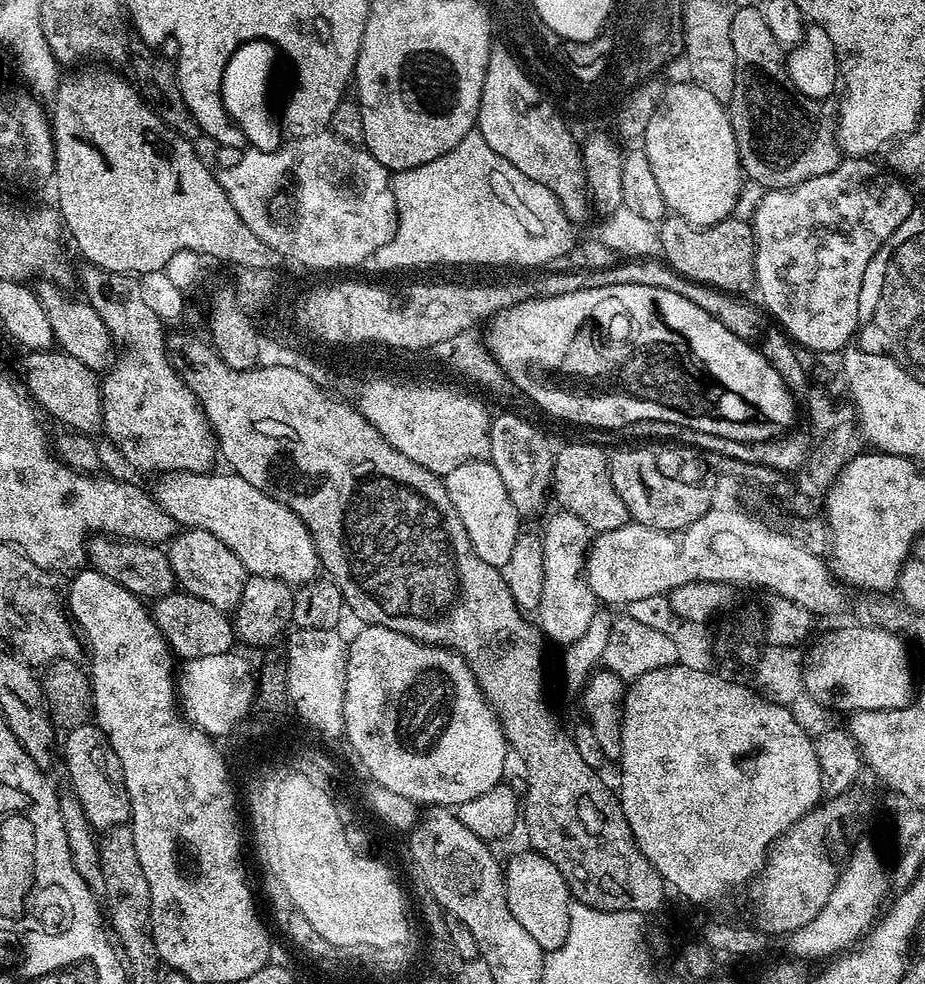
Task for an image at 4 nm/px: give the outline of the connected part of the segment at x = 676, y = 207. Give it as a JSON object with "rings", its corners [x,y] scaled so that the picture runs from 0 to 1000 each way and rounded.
{"rings":[[[747,83],[741,85],[725,85],[723,84],[718,91],[718,99],[714,103],[714,107],[707,112],[707,116],[703,120],[703,124],[698,128],[694,139],[694,149],[698,161],[703,161],[703,173],[707,175],[707,182],[711,185],[712,192],[716,193],[716,201],[720,203],[720,209],[723,216],[729,220],[736,220],[742,226],[747,228],[756,228],[764,230],[768,228],[775,228],[782,224],[788,223],[794,213],[794,205],[800,196],[800,188],[802,186],[802,172],[800,169],[800,153],[796,147],[794,140],[794,132],[791,131],[791,121],[787,119],[787,112],[784,107],[776,104],[776,100],[772,100],[772,96],[768,96],[763,91],[759,91],[759,87]]]}

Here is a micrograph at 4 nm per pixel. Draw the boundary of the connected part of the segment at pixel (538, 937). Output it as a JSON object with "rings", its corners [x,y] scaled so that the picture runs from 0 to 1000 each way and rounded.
{"rings":[[[568,864],[554,870],[544,879],[545,908],[551,921],[551,929],[560,933],[560,937],[582,957],[589,968],[597,967],[612,957],[612,949],[616,945],[616,908],[612,900],[612,892],[586,868]]]}

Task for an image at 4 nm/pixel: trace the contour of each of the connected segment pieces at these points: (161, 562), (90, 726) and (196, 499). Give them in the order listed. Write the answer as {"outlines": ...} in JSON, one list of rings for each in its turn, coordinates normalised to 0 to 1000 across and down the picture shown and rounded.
{"outlines":[[[[104,543],[93,554],[93,569],[103,580],[160,612],[182,606],[192,598],[181,560],[166,553],[155,553],[148,549],[133,550],[117,543]]],[[[96,734],[94,736],[90,736],[89,738],[84,738],[83,740],[77,741],[72,745],[74,748],[68,749],[67,752],[67,760],[69,756],[69,780],[74,784],[74,793],[78,796],[78,801],[76,801],[77,808],[80,808],[84,811],[84,815],[89,819],[89,823],[93,827],[93,831],[99,836],[101,842],[104,843],[116,843],[119,841],[125,841],[130,837],[138,837],[141,833],[141,822],[138,820],[138,804],[136,803],[136,799],[134,798],[134,788],[132,787],[132,774],[128,774],[128,770],[124,766],[122,766],[121,759],[119,758],[119,754],[117,753],[117,748],[108,741],[103,735]]],[[[228,479],[223,480],[178,480],[170,483],[169,500],[166,507],[173,513],[173,517],[184,526],[188,526],[191,534],[199,537],[213,537],[223,539],[231,543],[262,571],[265,582],[275,585],[291,585],[292,587],[303,588],[305,591],[315,596],[325,596],[343,588],[347,580],[346,565],[342,562],[342,556],[337,550],[337,545],[333,541],[332,535],[324,529],[322,522],[318,522],[305,510],[301,510],[295,504],[283,502],[266,486],[254,482],[246,484],[229,484]]]]}

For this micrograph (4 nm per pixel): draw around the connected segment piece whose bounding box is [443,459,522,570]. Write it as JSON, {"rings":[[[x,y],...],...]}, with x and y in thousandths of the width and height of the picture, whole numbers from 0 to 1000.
{"rings":[[[526,466],[509,467],[486,478],[486,482],[479,485],[479,490],[486,502],[486,510],[491,510],[491,518],[495,518],[495,526],[499,526],[499,535],[504,535],[504,543],[517,567],[543,579],[547,571],[551,571],[556,551],[564,540],[564,525],[557,520],[538,478]]]}

